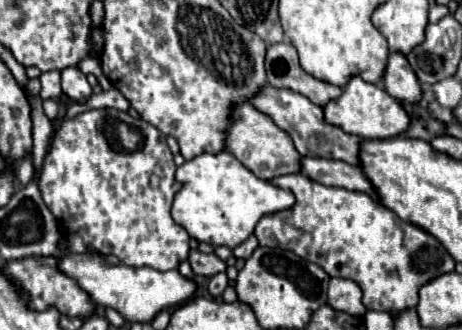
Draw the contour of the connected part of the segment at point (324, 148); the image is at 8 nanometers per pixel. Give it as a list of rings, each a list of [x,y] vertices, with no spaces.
[[[265,86],[265,90],[255,96],[251,100],[251,104],[265,112],[269,118],[273,118],[273,122],[283,128],[285,132],[289,132],[289,136],[293,138],[297,150],[303,154],[303,156],[311,156],[311,158],[331,158],[331,160],[343,160],[351,166],[359,166],[359,150],[361,150],[361,144],[363,144],[363,138],[361,136],[353,136],[353,134],[347,134],[343,132],[341,128],[337,126],[331,126],[331,124],[325,124],[325,118],[323,118],[323,108],[315,106],[309,98],[297,94],[297,92],[291,92],[291,90],[279,90],[279,88],[273,88],[273,86]]]

